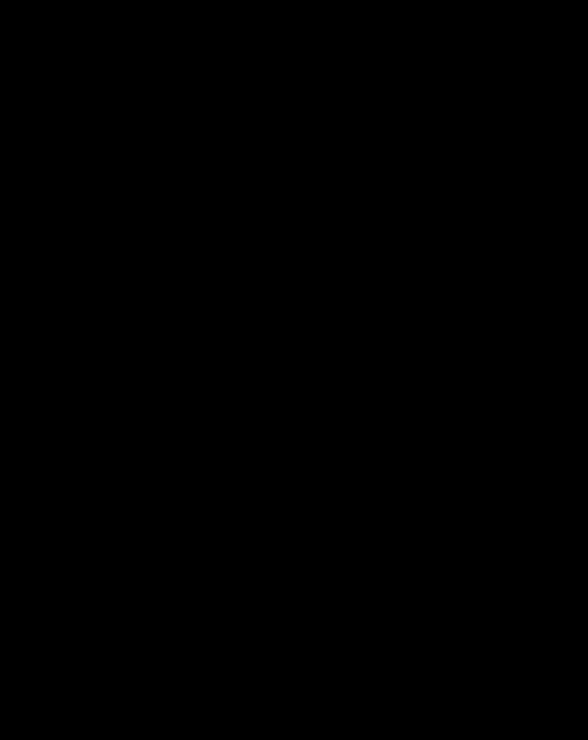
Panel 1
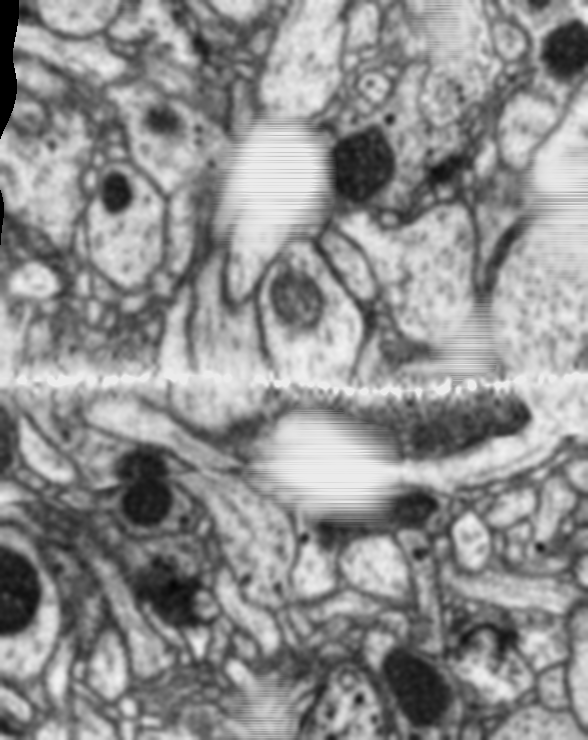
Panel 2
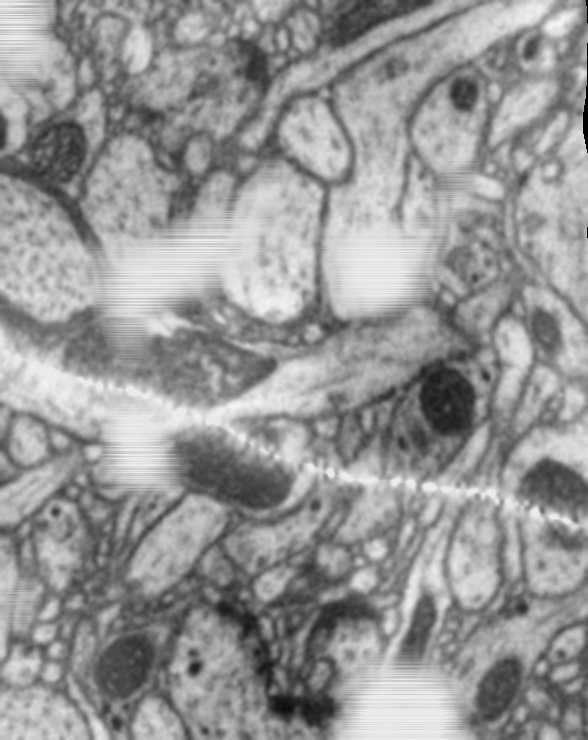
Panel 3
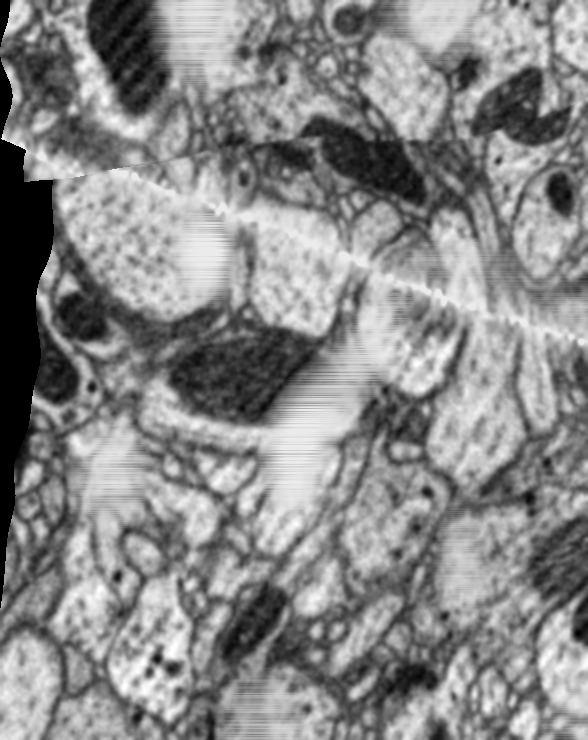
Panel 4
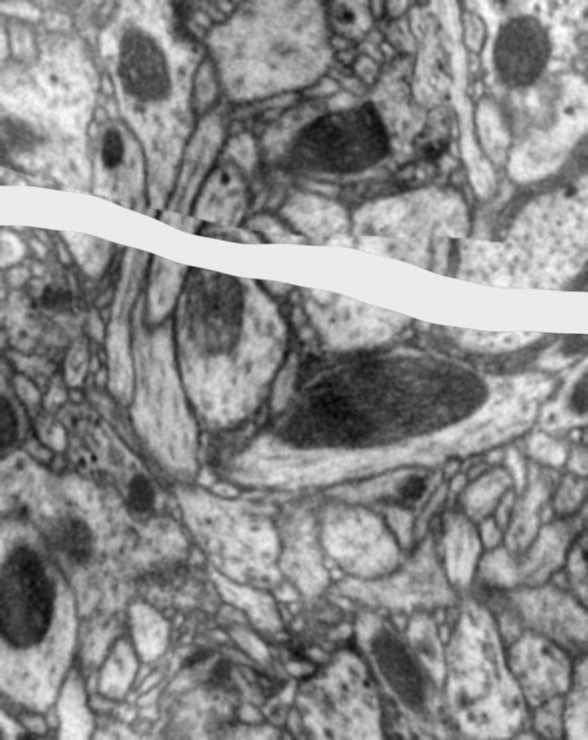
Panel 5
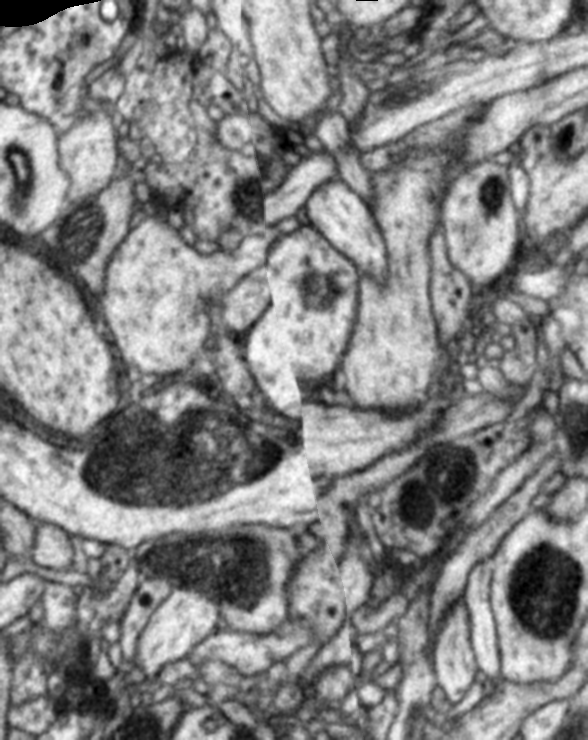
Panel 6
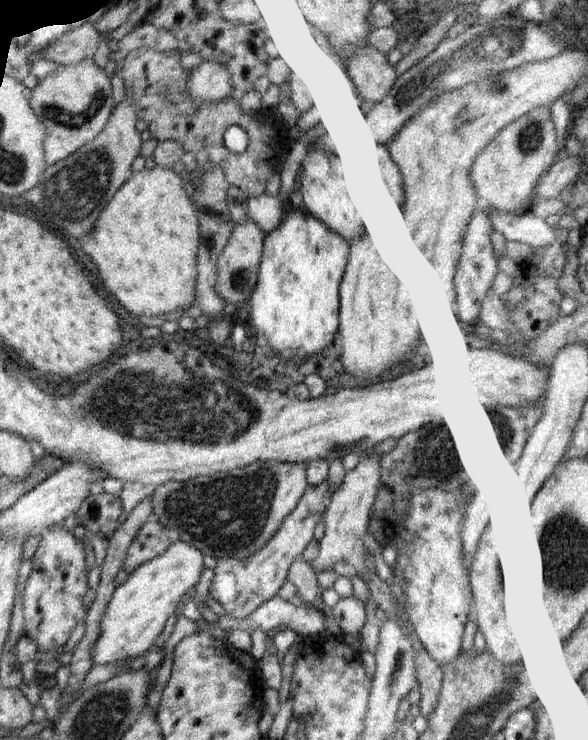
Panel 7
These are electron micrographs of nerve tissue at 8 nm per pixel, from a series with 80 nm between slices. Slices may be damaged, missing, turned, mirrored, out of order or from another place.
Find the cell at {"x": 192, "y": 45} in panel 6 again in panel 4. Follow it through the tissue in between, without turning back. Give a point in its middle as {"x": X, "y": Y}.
{"x": 301, "y": 9}

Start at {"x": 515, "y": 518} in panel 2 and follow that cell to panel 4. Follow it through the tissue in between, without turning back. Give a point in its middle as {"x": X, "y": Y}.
{"x": 198, "y": 515}

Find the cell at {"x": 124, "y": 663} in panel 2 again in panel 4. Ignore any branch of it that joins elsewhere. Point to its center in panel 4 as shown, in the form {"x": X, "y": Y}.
{"x": 494, "y": 691}

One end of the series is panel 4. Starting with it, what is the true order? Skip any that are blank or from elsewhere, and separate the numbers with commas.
4, 5, 2, 6, 3, 7

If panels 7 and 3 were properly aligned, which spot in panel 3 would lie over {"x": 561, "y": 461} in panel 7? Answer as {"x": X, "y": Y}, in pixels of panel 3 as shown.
{"x": 526, "y": 419}

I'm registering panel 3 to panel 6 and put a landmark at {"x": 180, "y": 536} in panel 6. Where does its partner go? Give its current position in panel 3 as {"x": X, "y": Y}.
{"x": 198, "y": 434}

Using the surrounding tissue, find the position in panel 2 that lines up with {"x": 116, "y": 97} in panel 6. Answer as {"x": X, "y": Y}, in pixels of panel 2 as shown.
{"x": 510, "y": 58}

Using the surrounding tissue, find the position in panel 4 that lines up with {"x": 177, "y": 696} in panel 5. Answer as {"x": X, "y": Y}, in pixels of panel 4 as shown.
{"x": 440, "y": 720}

